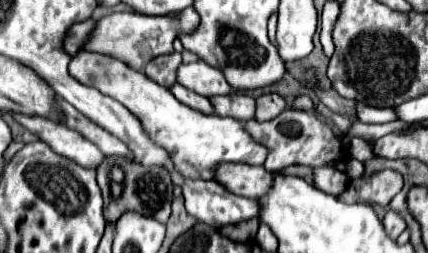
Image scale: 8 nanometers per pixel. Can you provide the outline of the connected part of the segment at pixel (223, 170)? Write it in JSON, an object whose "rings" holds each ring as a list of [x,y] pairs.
{"rings":[[[223,163],[219,167],[219,183],[225,183],[227,191],[247,197],[247,199],[263,199],[267,191],[271,191],[275,173],[267,173],[265,167],[253,167],[245,163]]]}

